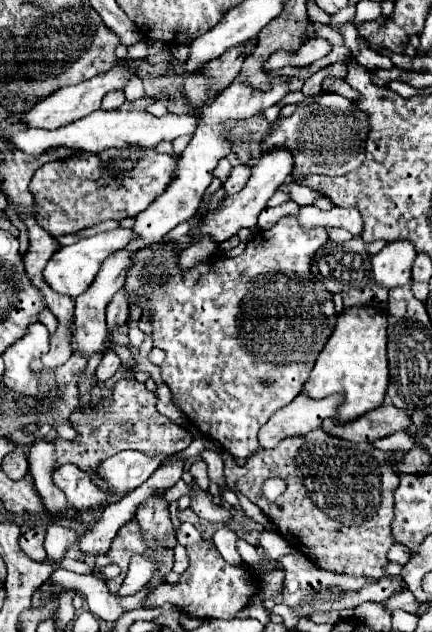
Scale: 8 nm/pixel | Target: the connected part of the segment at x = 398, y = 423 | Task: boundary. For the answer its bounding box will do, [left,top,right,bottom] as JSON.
[322,404,412,442]

